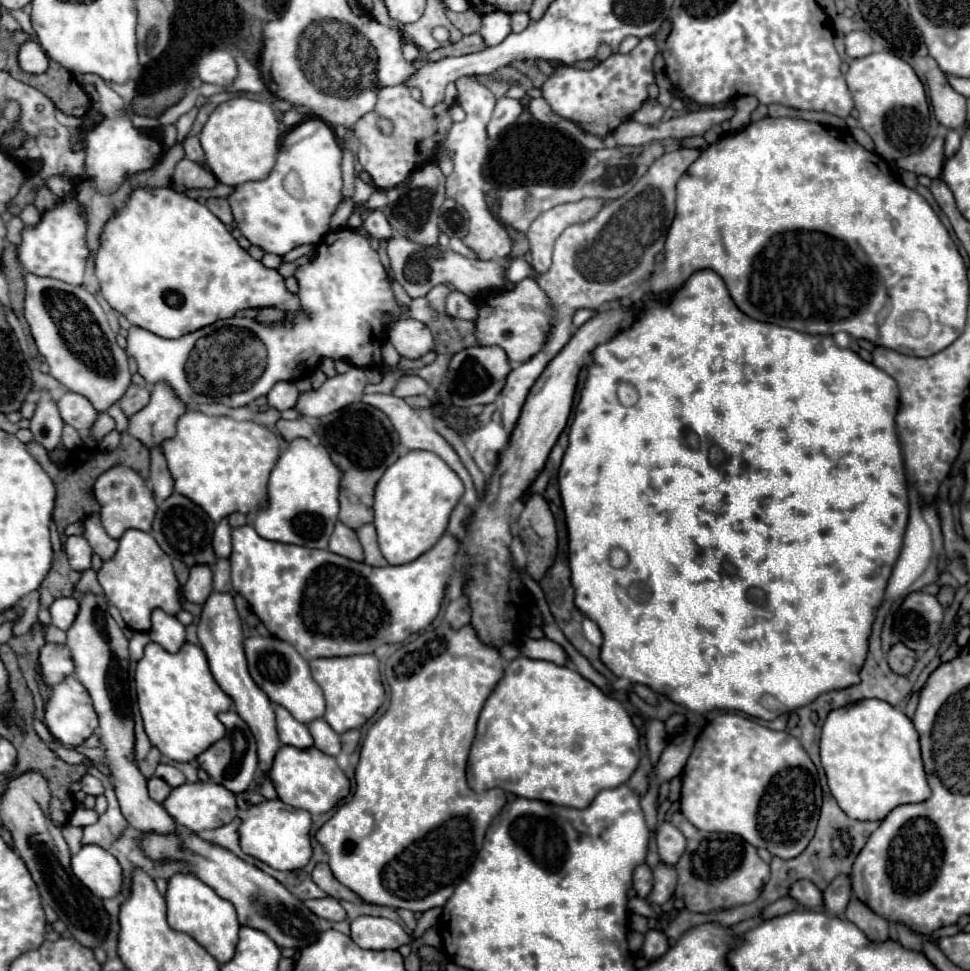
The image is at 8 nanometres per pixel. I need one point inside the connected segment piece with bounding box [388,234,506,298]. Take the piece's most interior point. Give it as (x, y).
(418, 269)

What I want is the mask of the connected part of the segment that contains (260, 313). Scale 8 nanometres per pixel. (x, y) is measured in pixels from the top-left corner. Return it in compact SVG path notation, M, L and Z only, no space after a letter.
M250 308L250 310L244 310L244 316L268 324L268 322L280 322L280 320L284 320L286 312L280 310L280 308Z

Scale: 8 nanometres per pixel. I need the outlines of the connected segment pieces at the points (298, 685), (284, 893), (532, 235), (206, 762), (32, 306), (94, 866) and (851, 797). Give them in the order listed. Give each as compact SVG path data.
M258 632L244 638L244 652L248 660L248 672L252 680L264 690L270 702L284 706L298 722L312 722L324 714L324 694L310 674L308 662L296 652L296 648L276 636L262 636Z
M144 834L142 846L148 858L152 860L168 858L168 860L190 862L192 868L196 870L196 876L202 882L212 886L220 898L234 904L240 926L250 926L250 928L266 932L280 948L302 950L320 938L322 928L320 928L318 916L312 914L302 904L302 900L294 898L278 880L258 870L256 866L246 864L244 860L234 856L230 850L220 848L220 846L210 846L196 834L172 834L172 836Z
M580 200L572 204L560 204L548 212L544 212L536 222L530 226L526 238L530 240L530 264L534 270L548 270L552 262L552 248L556 238L562 234L564 228L570 224L586 222L598 214L604 202L596 200Z
M228 710L228 712L218 714L218 720L224 720L226 734L218 742L214 742L208 750L198 754L196 764L198 764L200 770L204 770L208 774L210 782L220 784L234 794L246 792L248 786L252 784L256 772L258 772L258 752L256 752L254 734L250 732L248 724L238 716L236 710Z
M24 274L26 298L24 318L30 326L38 352L50 366L50 374L70 392L82 394L98 410L106 412L130 386L128 356L118 346L102 306L96 296L80 286L70 286L54 278Z
M82 846L82 850L72 856L72 872L98 898L112 898L112 896L116 896L122 890L122 870L120 870L120 864L118 864L118 860L110 852L106 852L100 846Z
M860 700L852 706L832 710L822 726L820 758L830 792L848 818L882 822L896 806L930 798L918 732L888 702Z

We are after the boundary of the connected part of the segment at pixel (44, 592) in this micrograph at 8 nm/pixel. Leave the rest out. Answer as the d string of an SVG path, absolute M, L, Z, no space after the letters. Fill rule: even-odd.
M60 554L54 562L54 566L50 568L48 576L44 578L42 586L40 586L40 600L44 606L50 606L56 598L60 596L70 596L76 582L82 578L82 572L76 572L70 568L68 558L64 554Z

